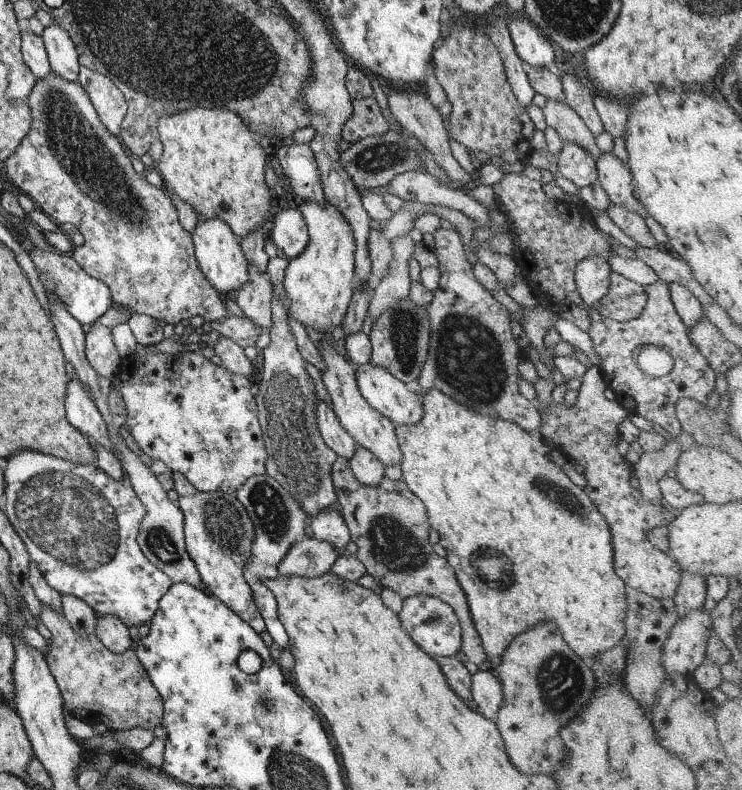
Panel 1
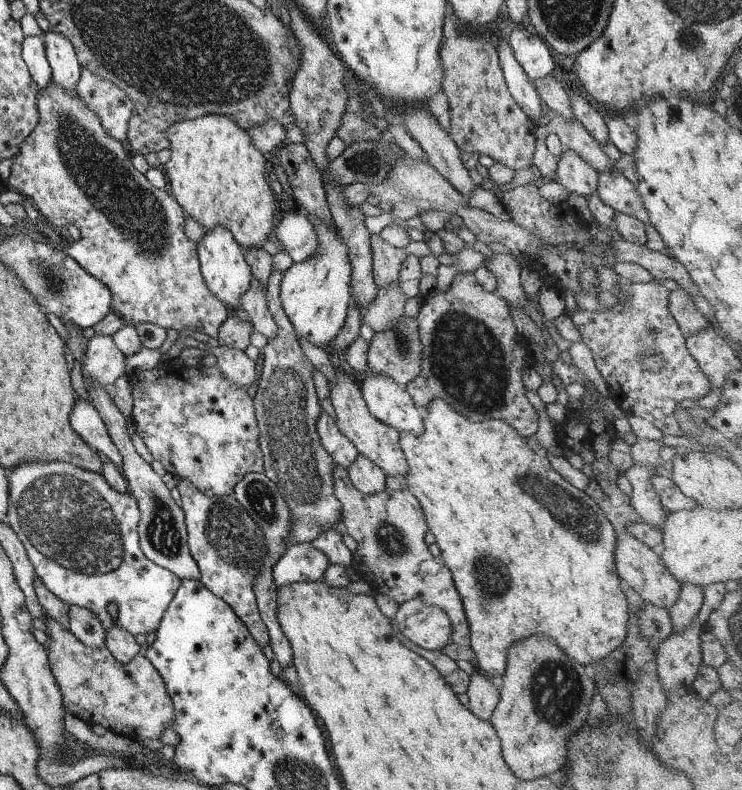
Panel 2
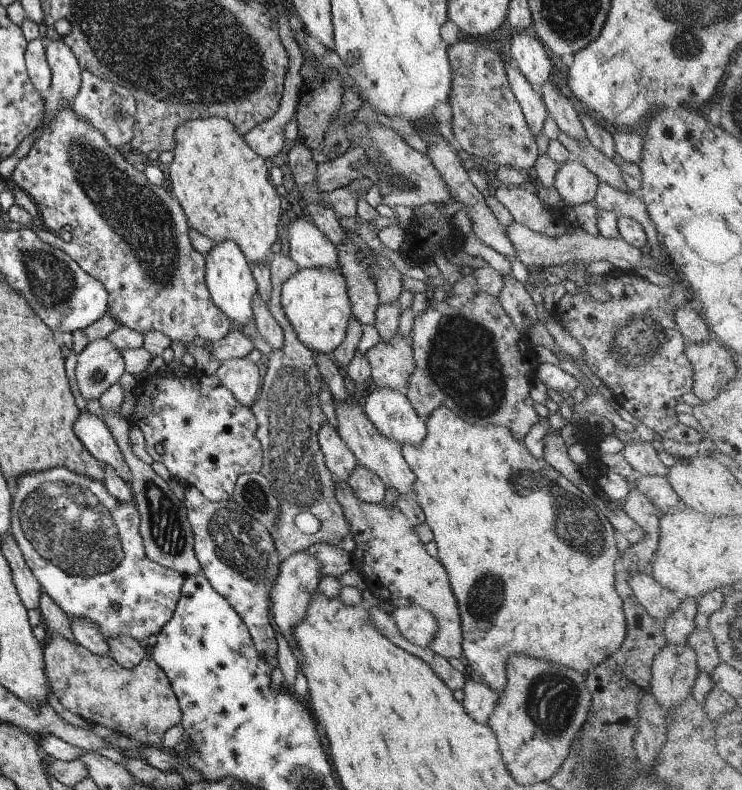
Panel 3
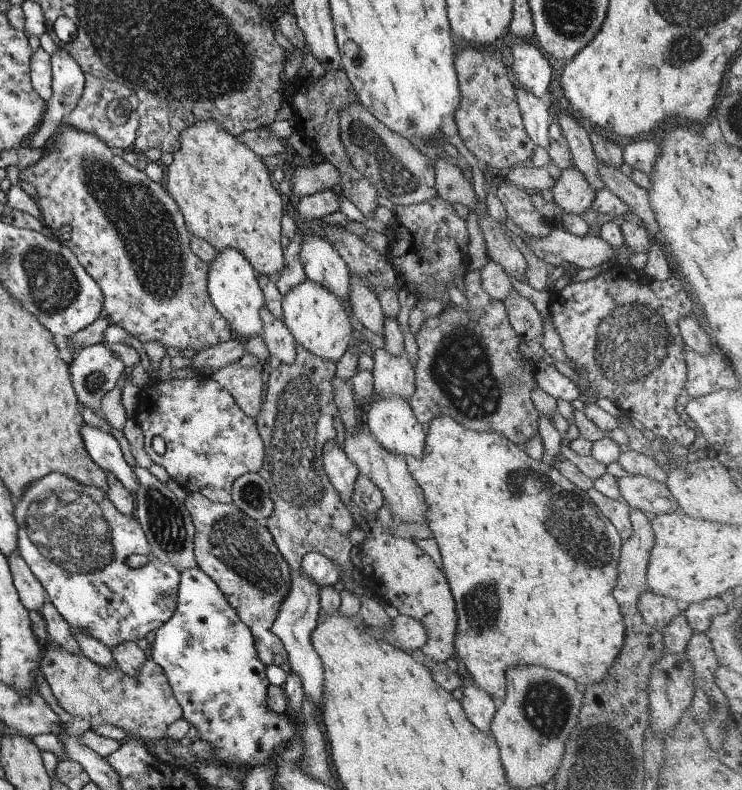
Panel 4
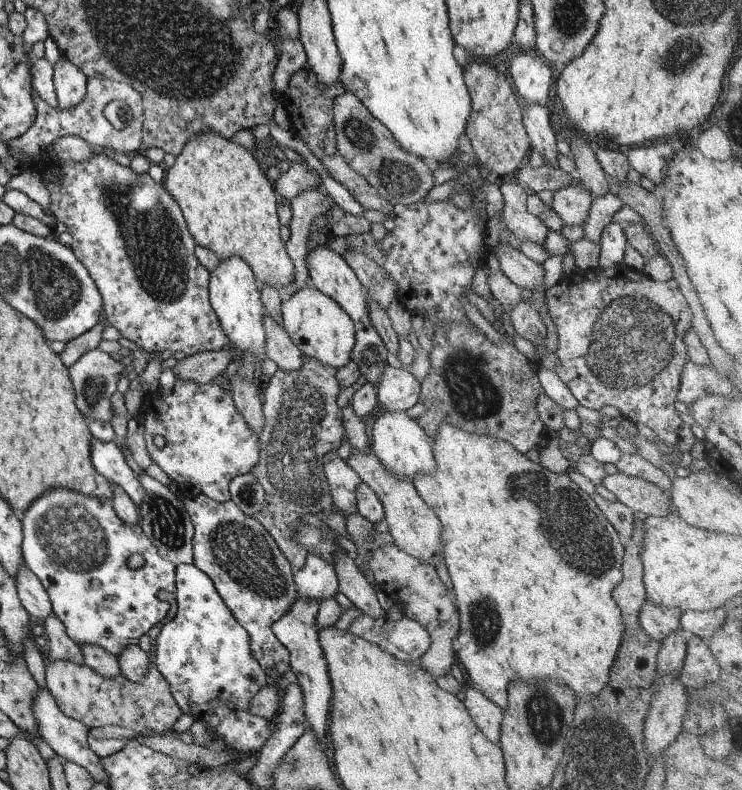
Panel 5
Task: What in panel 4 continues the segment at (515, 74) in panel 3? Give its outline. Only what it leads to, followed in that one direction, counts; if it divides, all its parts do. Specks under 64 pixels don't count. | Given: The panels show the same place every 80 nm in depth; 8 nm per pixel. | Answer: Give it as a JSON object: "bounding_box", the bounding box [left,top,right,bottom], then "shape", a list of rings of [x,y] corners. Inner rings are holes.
{"bounding_box":[515,86,551,150],"shape":[[[522,86],[515,88],[515,96],[517,96],[516,101],[527,136],[534,142],[535,147],[541,146],[547,150],[551,140],[551,135],[547,133],[547,126],[550,123],[550,116],[547,114],[548,107],[539,97]]]}

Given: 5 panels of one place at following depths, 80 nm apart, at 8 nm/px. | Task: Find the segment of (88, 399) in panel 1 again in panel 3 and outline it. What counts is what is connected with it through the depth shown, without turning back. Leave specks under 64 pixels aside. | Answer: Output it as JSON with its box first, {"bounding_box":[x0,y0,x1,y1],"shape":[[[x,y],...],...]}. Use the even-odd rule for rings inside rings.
{"bounding_box":[72,412,130,483],"shape":[[[80,412],[72,426],[75,436],[81,444],[96,458],[101,465],[109,465],[126,483],[129,483],[130,472],[125,464],[121,451],[106,424],[95,414]]]}

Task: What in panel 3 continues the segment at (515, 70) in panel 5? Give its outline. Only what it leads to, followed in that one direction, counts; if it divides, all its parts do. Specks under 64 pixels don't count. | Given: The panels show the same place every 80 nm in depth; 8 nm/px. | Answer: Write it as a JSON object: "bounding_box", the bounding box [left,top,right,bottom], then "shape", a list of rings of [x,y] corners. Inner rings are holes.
{"bounding_box":[509,31,551,89],"shape":[[[530,31],[516,32],[509,40],[509,56],[529,84],[541,89],[551,72],[549,52]]]}

